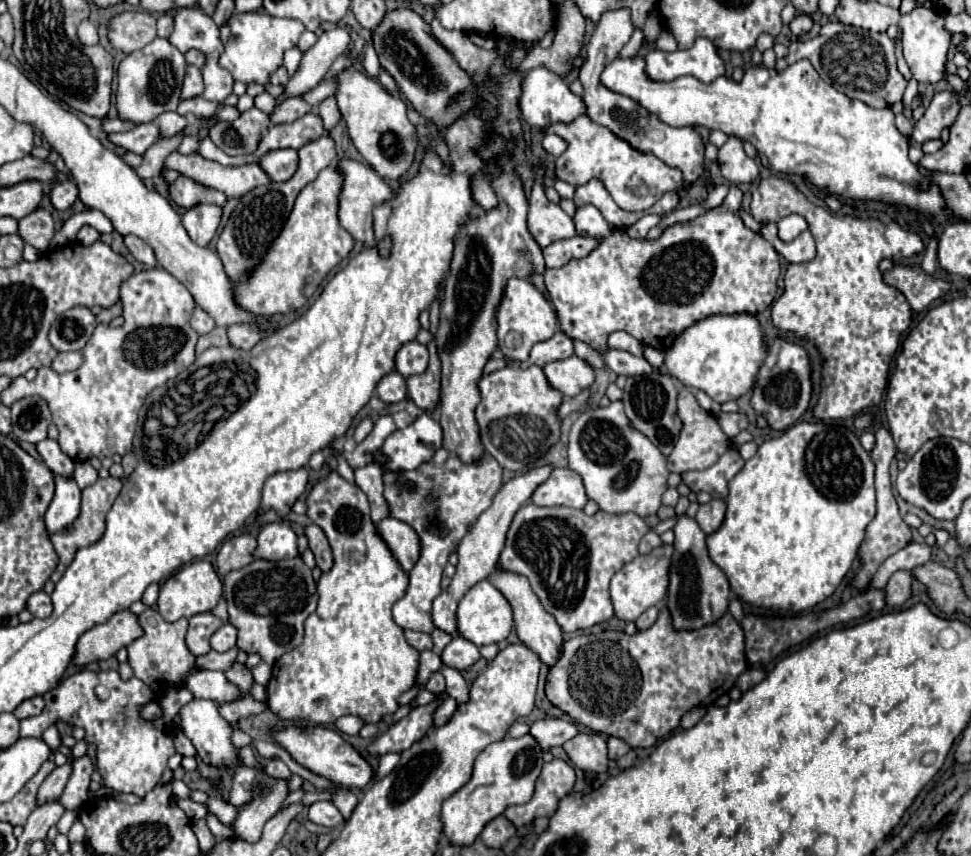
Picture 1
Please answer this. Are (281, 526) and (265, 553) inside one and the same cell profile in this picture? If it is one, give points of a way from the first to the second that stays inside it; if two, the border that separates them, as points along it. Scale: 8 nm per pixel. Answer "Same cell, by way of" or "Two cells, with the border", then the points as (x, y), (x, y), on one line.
Same cell, by way of (262, 538)

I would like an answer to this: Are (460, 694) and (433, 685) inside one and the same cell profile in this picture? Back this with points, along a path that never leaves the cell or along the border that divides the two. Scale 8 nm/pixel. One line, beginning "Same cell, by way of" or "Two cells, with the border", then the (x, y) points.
Two cells, with the border (440, 670), (440, 672), (443, 674), (443, 677), (446, 679), (445, 692)

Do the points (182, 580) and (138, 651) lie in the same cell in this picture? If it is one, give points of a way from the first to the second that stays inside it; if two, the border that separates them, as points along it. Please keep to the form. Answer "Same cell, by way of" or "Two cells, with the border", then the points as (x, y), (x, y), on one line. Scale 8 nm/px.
Two cells, with the border (156, 608), (166, 622), (174, 623), (184, 618), (188, 620)

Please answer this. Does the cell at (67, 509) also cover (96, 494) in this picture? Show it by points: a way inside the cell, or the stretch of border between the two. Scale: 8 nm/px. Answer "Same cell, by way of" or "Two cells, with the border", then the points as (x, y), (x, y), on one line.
Two cells, with the border (50, 536), (56, 535), (72, 527), (73, 523), (76, 523), (77, 517), (80, 515), (82, 490)

